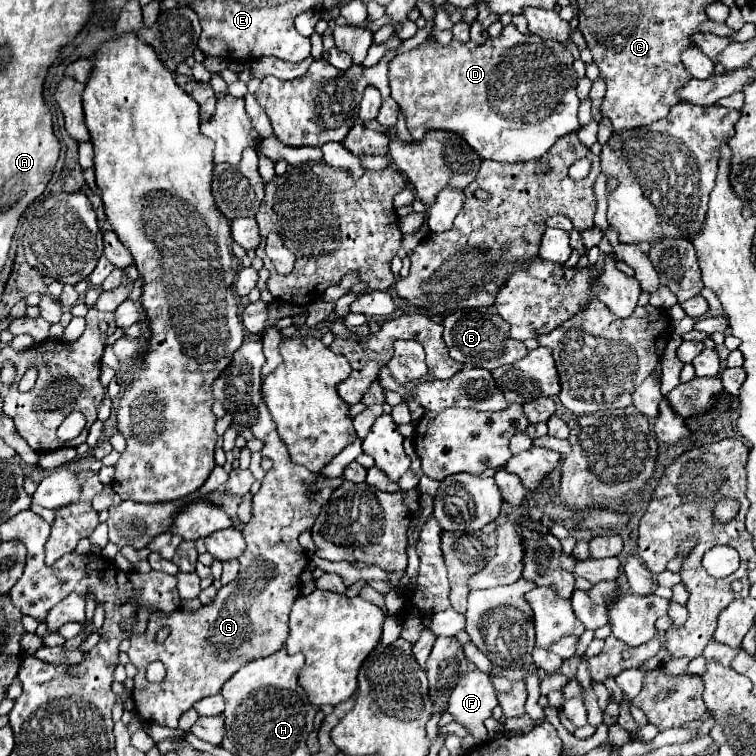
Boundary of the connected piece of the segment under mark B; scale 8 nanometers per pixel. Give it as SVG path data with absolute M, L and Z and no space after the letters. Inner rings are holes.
M470 309L470 311L456 311L448 315L444 319L444 341L454 361L472 367L484 367L488 371L494 371L500 365L508 365L528 355L526 345L510 337L510 325L494 309L488 311Z

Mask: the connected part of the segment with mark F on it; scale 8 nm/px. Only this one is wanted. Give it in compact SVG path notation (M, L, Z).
M470 671L452 689L448 699L448 713L456 723L464 725L480 745L488 741L484 721L492 715L492 709L496 705L498 697L488 675L482 671Z

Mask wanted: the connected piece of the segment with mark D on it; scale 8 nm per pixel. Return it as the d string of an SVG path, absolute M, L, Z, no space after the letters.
M508 25L498 37L488 37L482 45L476 45L474 41L462 43L456 39L448 45L440 45L436 39L428 39L422 45L392 57L388 63L388 79L392 99L400 105L414 141L420 141L434 129L452 131L460 135L482 159L516 163L540 159L558 137L580 129L578 78L573 61L570 51L558 41L522 35L514 25Z

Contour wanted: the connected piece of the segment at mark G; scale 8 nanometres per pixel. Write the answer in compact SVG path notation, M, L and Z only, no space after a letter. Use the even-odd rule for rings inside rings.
M264 395L258 403L258 419L250 431L264 443L262 457L272 461L272 469L264 475L260 491L252 497L252 519L242 529L248 547L238 559L240 573L236 581L224 585L216 599L198 611L178 609L168 617L162 613L150 615L148 629L142 635L130 637L132 647L128 649L128 655L130 663L138 669L132 697L136 711L144 721L176 727L176 721L184 711L196 701L216 695L244 663L272 655L286 643L288 615L300 595L300 575L308 565L308 557L300 547L298 537L302 531L312 529L320 507L344 479L330 479L290 461L286 445L278 437L276 423L264 403ZM310 487L318 489L312 499L308 499ZM162 627L168 627L170 635L164 643L156 643L156 633ZM152 661L162 661L168 671L162 683L150 683L146 679L146 667Z

